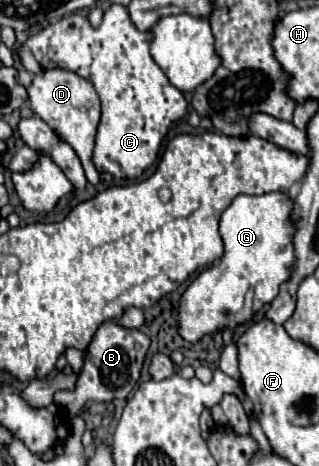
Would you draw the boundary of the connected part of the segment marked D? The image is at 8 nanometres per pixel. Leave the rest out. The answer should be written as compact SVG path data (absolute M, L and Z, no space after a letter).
M61 68L41 70L33 78L33 84L29 88L29 100L31 100L31 110L41 120L45 120L77 152L87 180L91 184L97 184L99 172L93 166L91 154L93 154L93 142L95 142L95 132L97 132L101 112L99 112L99 98L93 84L69 70L61 70Z

